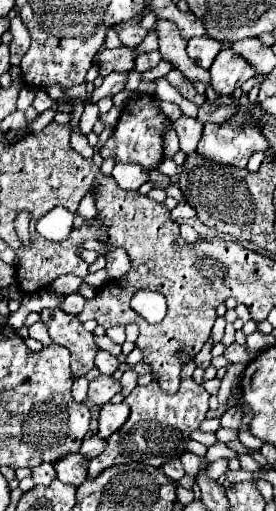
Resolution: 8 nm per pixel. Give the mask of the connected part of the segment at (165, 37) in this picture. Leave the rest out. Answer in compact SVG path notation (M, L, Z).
M156 21L158 29L158 43L160 43L160 55L164 61L172 63L176 69L180 69L188 79L200 81L204 85L210 85L210 71L196 65L188 53L186 53L186 39L176 29L176 23L172 21Z

